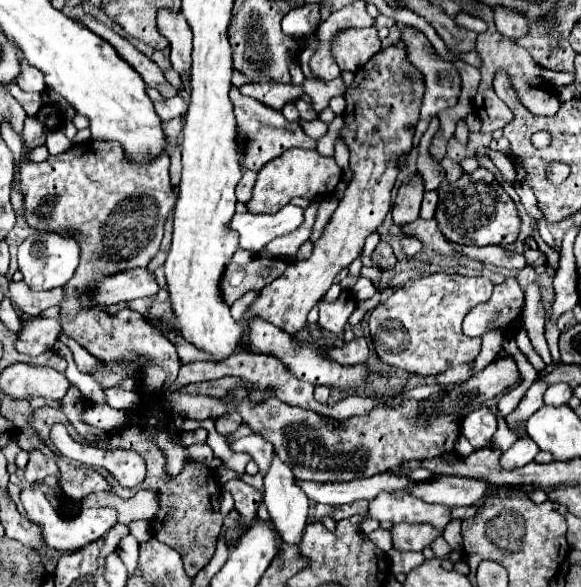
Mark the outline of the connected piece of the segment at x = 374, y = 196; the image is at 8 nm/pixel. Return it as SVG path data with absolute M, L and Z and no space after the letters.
M403 40L379 50L355 72L355 82L345 92L345 128L339 134L351 150L349 168L353 170L353 178L325 226L323 236L313 244L311 256L307 260L291 260L287 270L261 290L261 296L243 316L243 328L247 328L249 316L261 316L295 336L305 326L313 304L319 302L333 284L333 278L361 254L365 238L377 230L391 210L391 190L399 174L399 158L407 156L413 148L423 94L423 74L411 64Z

